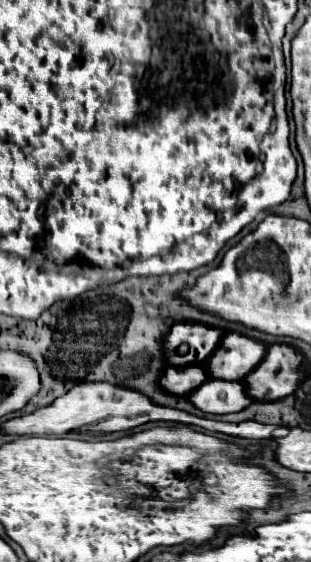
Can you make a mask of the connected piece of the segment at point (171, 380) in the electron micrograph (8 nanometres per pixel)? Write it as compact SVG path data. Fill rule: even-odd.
M197 364L181 366L181 368L169 366L169 368L165 368L163 372L165 372L165 374L161 376L159 386L161 386L165 392L173 394L173 396L185 396L185 394L189 394L191 390L199 388L199 386L203 384L203 380L207 378L205 370L203 370L201 366L197 366Z

